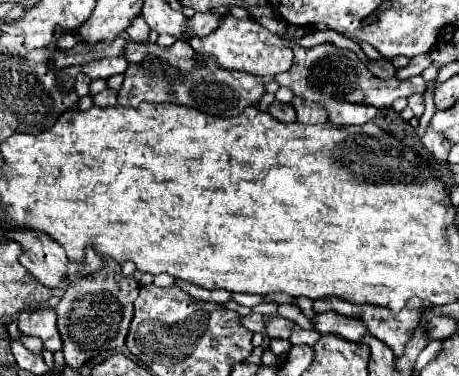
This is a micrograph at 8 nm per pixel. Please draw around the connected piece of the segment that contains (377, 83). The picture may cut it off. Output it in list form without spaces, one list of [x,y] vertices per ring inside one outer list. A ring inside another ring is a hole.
[[[320,44],[314,48],[296,46],[292,68],[284,74],[278,74],[274,80],[280,86],[290,88],[298,98],[316,104],[326,104],[330,100],[336,102],[346,100],[352,104],[368,104],[376,108],[390,108],[394,100],[408,98],[412,94],[422,94],[426,90],[426,82],[422,76],[414,76],[408,80],[400,80],[400,78],[380,80],[362,64],[362,60],[352,50],[344,50],[332,44]]]

